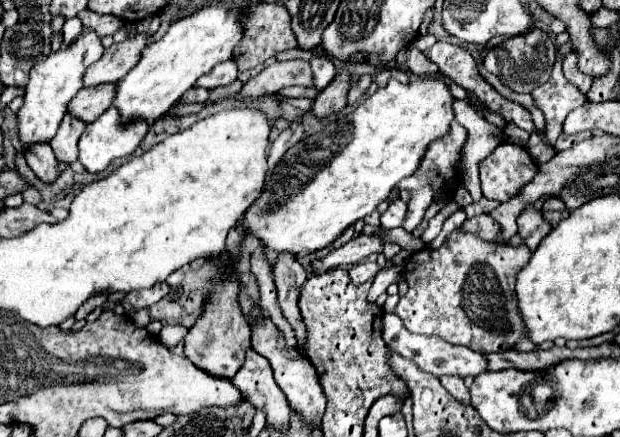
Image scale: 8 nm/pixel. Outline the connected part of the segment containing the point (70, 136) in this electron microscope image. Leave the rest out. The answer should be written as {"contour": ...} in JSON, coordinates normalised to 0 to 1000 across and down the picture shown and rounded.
{"contour":[[[115,265],[102,270],[102,284],[95,288],[95,302],[79,325],[82,339],[85,339],[85,348],[89,348],[89,362],[95,371],[118,375],[124,366],[124,320],[134,307],[134,297],[137,297],[134,279],[121,275]]]}

